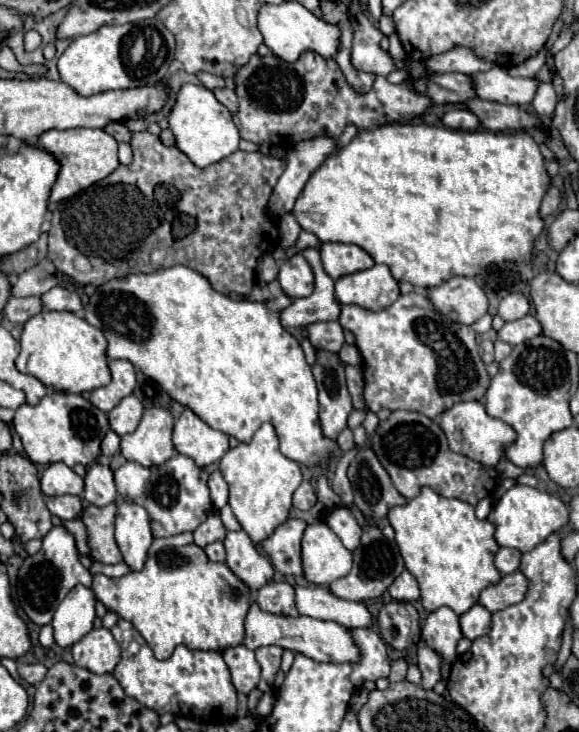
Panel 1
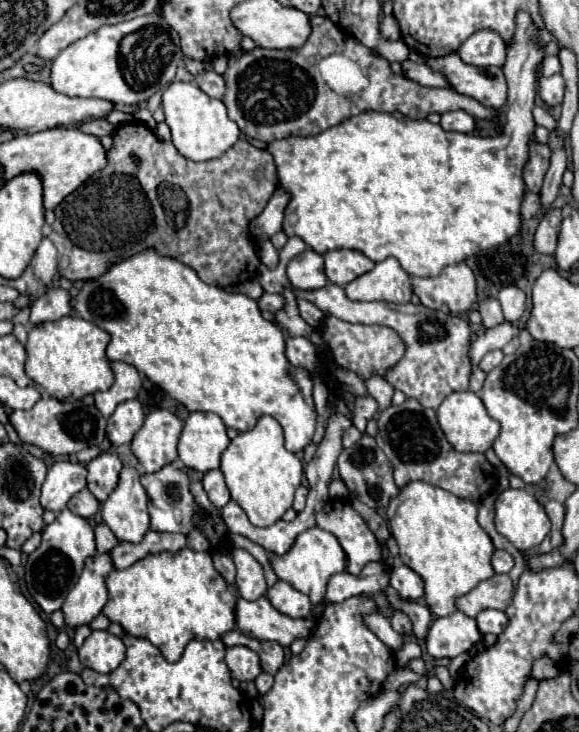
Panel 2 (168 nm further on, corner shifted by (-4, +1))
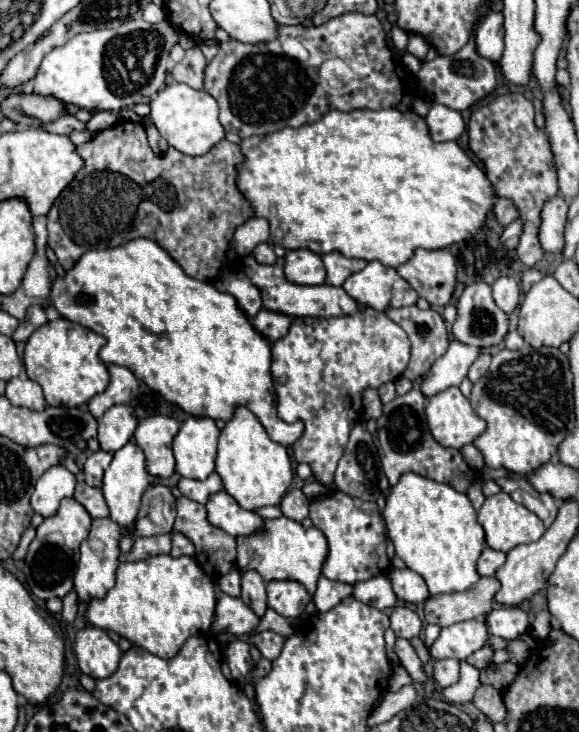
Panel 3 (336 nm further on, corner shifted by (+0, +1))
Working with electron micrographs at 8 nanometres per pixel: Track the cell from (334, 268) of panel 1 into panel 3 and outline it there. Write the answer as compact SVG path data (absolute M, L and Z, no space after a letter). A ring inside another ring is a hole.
M329 252L329 254L323 254L323 264L325 264L325 270L327 270L327 284L331 286L343 286L343 282L365 268L365 260L359 260L359 258L345 258L341 252Z

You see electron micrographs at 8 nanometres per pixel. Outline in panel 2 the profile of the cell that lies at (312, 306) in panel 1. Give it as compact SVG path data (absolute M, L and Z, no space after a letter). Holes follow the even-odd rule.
M263 294L259 298L259 308L261 310L271 310L271 312L279 312L283 310L283 304L285 304L285 298L281 294Z

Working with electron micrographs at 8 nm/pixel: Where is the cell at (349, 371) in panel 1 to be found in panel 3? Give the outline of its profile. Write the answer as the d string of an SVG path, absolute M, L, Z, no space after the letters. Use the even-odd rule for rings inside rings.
M259 310L259 314L251 320L253 328L265 336L269 342L277 342L279 338L283 338L289 332L291 326L291 318L279 312L271 312L271 310Z

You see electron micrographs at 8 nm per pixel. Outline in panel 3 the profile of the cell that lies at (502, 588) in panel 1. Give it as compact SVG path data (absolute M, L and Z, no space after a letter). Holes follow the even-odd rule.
M495 576L481 578L477 584L463 592L429 596L425 600L425 620L427 624L437 624L441 628L455 622L483 618L493 606L493 596L499 590L499 580Z

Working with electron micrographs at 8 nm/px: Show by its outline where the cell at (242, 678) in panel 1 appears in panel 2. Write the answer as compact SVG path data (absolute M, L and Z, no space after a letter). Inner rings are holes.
M231 646L225 652L225 662L231 670L231 676L239 682L251 682L261 674L259 654L247 646Z

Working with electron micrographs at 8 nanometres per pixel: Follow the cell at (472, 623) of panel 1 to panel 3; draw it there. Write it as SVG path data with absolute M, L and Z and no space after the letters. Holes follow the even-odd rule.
M499 608L487 616L487 630L493 636L515 640L531 626L531 616L521 608Z

